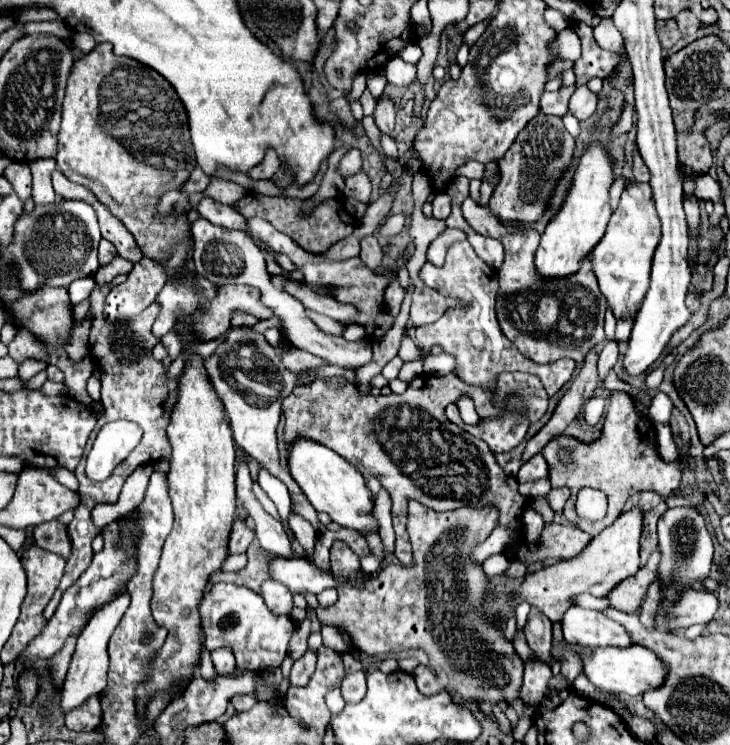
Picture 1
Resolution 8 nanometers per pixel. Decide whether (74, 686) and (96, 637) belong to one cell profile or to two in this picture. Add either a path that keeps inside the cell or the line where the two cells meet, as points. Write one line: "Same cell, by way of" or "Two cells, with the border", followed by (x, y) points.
Same cell, by way of (79, 679)

